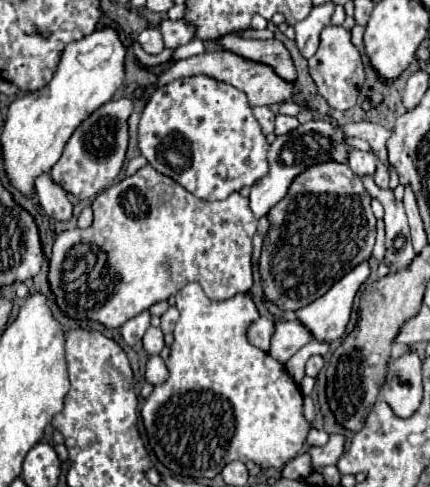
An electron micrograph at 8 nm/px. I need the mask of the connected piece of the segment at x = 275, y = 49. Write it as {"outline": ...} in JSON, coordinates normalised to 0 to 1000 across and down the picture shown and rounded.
{"outline":[[[533,68],[533,72],[519,72],[509,80],[509,88],[528,105],[542,105],[542,109],[570,117],[570,121],[588,121],[588,125],[621,129],[621,133],[640,138],[644,154],[658,158],[663,166],[686,166],[691,162],[686,138],[681,138],[677,117],[672,117],[672,105],[644,80],[598,84],[598,80],[560,80],[560,76],[547,76],[542,68]]]}

